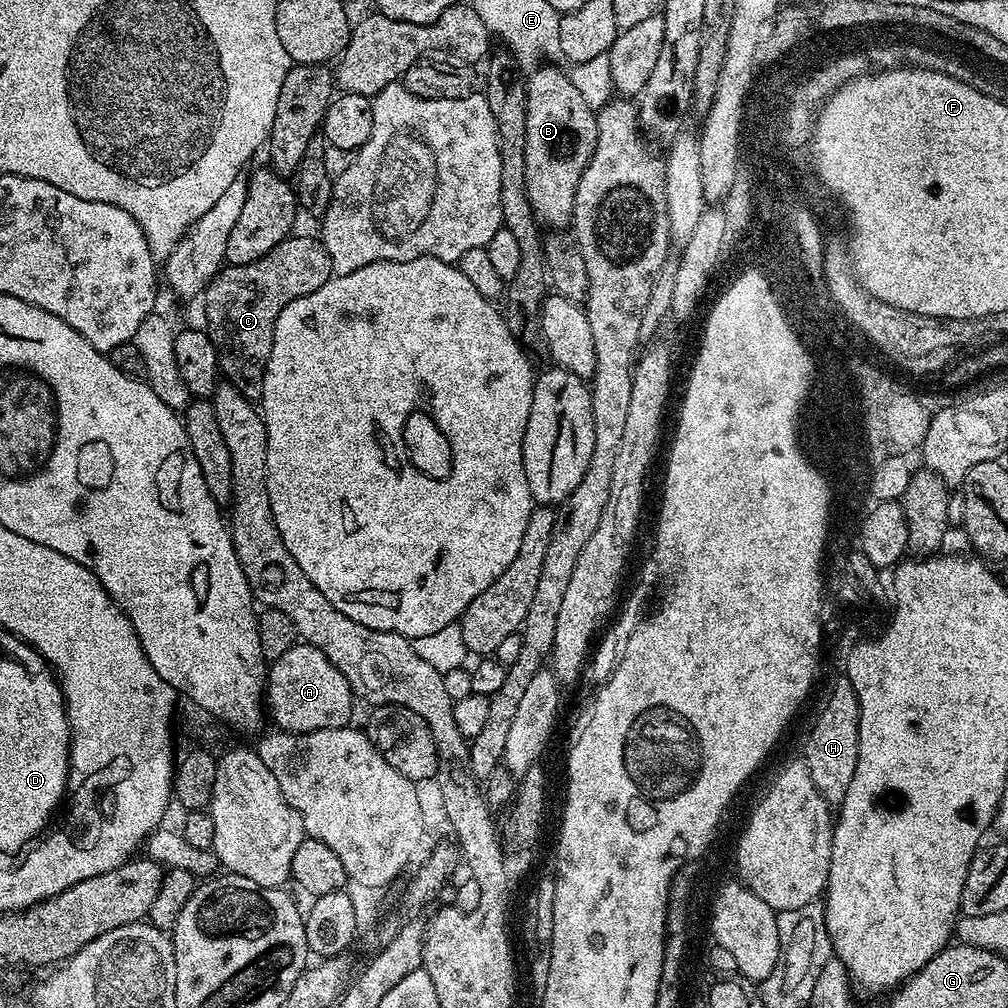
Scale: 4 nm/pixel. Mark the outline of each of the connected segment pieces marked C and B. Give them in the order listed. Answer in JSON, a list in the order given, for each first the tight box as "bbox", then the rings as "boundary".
[{"bbox":[202,234,332,401],"boundary":[[[293,234],[278,242],[274,250],[262,254],[262,258],[254,262],[228,264],[221,268],[220,273],[204,289],[202,301],[204,300],[204,320],[208,323],[206,331],[216,347],[221,373],[247,400],[259,401],[262,394],[264,371],[266,362],[270,358],[270,346],[274,342],[274,322],[278,322],[278,314],[282,314],[282,310],[286,310],[290,302],[298,298],[306,298],[306,294],[314,294],[318,286],[322,286],[332,277],[330,254],[326,254],[324,245],[319,239],[315,235]]]},{"bbox":[526,66,598,230],"boundary":[[[540,66],[527,77],[526,194],[537,221],[548,230],[564,230],[572,223],[578,182],[598,142],[596,112],[560,66]]]}]

